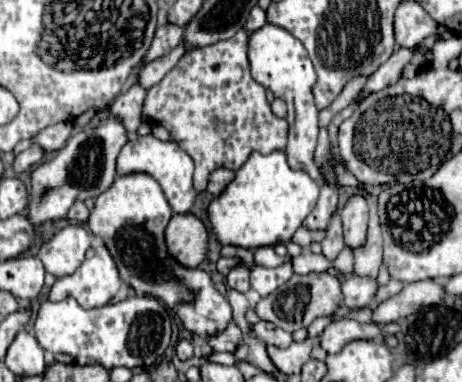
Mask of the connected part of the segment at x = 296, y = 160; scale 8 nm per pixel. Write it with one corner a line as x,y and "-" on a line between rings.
266,24
260,30
250,34
250,66
252,66
252,76
256,82
260,82
264,88
270,88
276,98
286,100
289,124
286,154
288,154
290,166
306,168
306,172
318,184
324,184
324,178
320,176
314,164
314,148
316,148
316,138
318,138
318,108
314,102
312,88
316,84
316,70
310,62
310,56
304,44
296,36
292,36
288,30
274,24

